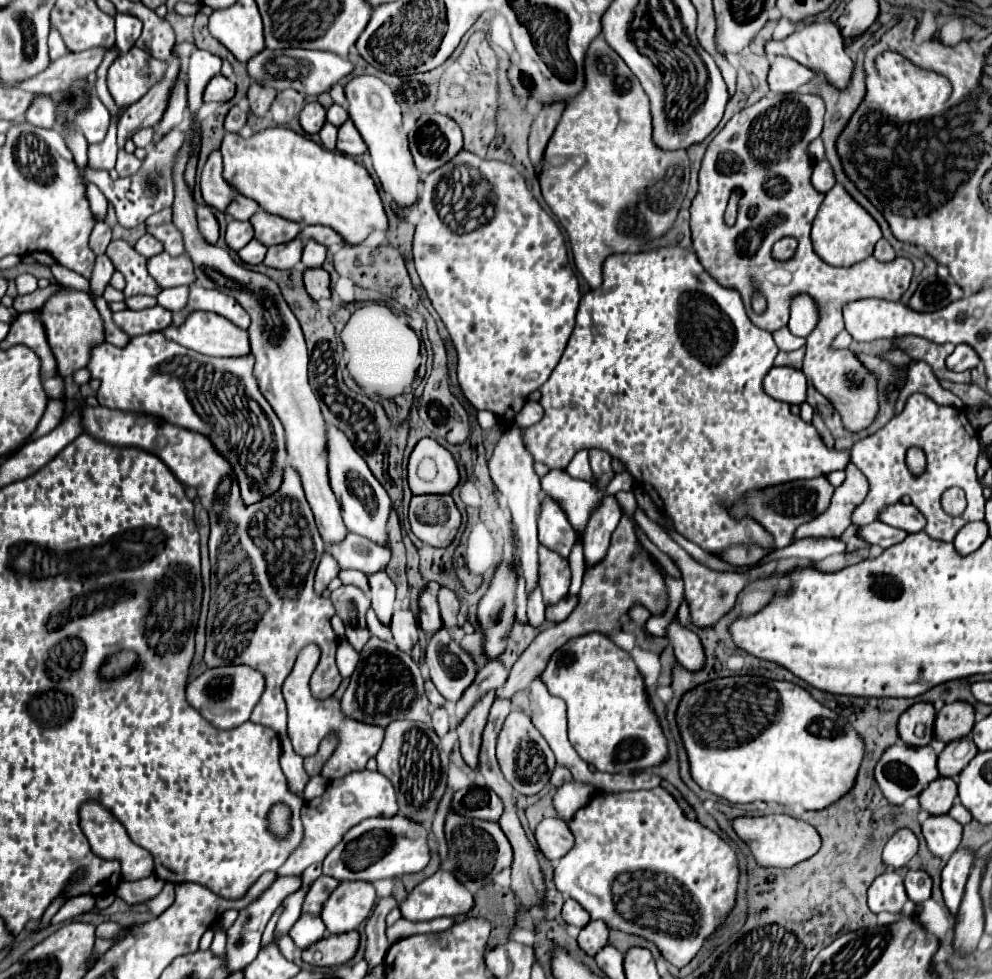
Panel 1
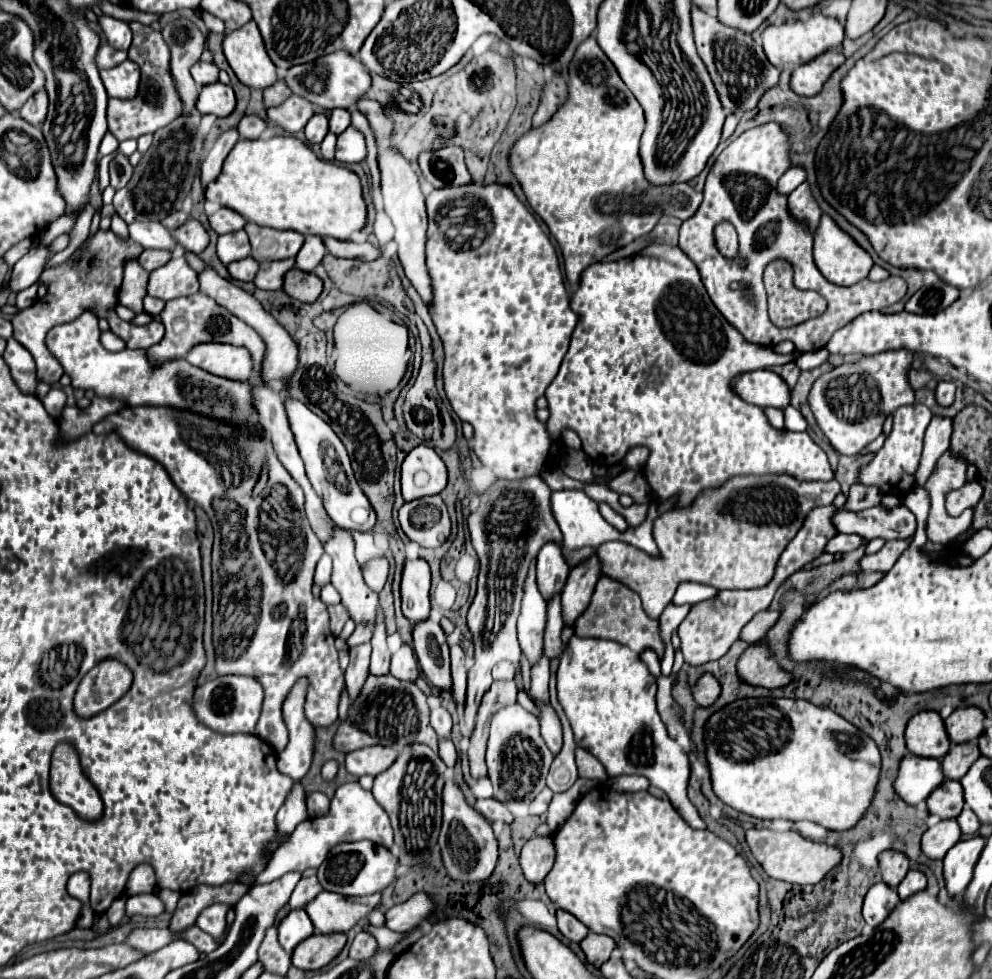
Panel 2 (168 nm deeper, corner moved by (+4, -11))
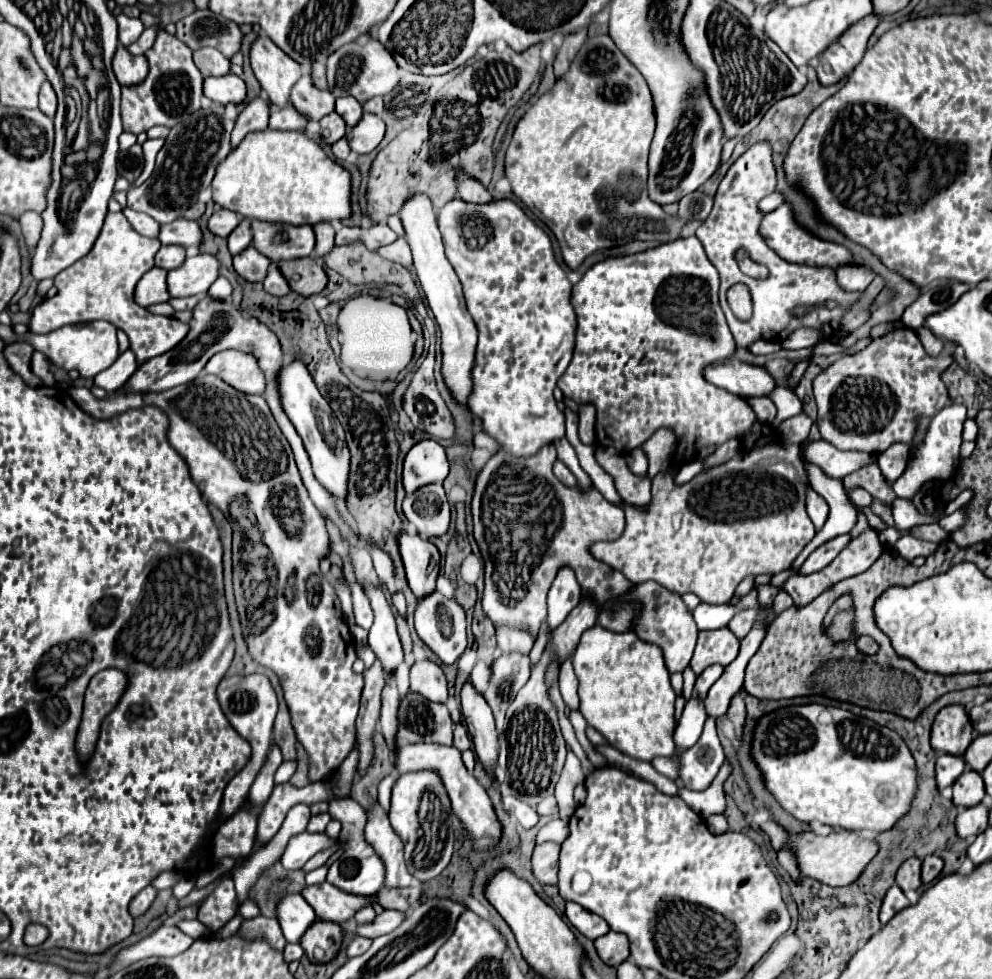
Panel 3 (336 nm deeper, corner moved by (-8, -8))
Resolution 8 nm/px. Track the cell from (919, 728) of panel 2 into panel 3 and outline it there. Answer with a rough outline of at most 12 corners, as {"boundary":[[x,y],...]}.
{"boundary":[[962,705],[944,707],[932,727],[938,753],[964,755],[974,727]]}

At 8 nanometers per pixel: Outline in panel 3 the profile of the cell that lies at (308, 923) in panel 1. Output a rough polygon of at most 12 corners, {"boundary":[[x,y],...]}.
{"boundary":[[284,895],[276,917],[286,941],[298,943],[316,921],[302,895]]}

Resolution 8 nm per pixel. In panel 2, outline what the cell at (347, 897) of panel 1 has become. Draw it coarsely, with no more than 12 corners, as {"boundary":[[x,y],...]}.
{"boundary":[[320,892],[304,910],[320,934],[354,928],[380,904]]}

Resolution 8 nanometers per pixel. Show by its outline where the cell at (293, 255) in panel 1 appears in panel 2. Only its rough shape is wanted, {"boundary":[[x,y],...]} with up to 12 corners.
{"boundary":[[294,258],[262,262],[254,284],[262,290],[280,290]]}

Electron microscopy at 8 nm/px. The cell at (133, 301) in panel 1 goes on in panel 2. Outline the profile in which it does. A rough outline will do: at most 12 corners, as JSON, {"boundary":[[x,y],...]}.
{"boundary":[[136,260],[124,268],[118,300],[144,312],[148,272]]}

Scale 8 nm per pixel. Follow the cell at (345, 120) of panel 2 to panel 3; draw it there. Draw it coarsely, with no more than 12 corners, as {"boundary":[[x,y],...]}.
{"boundary":[[338,97],[336,113],[348,129],[360,121],[362,105],[354,97]]}

